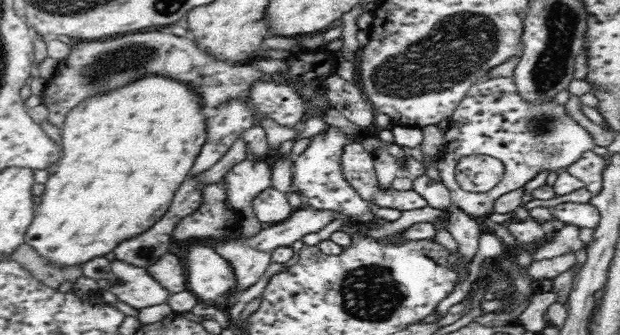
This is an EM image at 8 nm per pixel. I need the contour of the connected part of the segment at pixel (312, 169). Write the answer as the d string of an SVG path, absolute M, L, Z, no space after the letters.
M329 129L317 134L312 145L300 156L294 158L292 186L299 196L307 198L307 204L313 209L335 210L345 216L359 218L355 223L372 223L378 219L369 211L368 202L357 193L343 175L341 158L343 147L350 141L345 138L344 129Z

